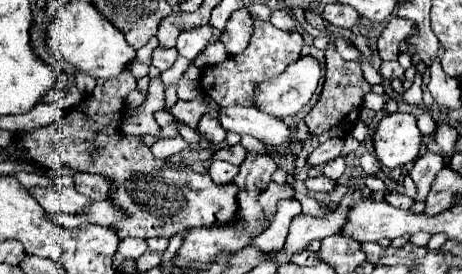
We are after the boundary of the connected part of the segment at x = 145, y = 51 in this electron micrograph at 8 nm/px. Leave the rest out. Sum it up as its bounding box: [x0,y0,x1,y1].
[137,36,158,66]

